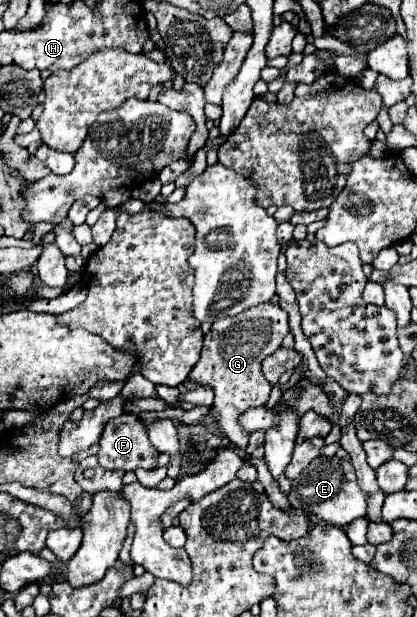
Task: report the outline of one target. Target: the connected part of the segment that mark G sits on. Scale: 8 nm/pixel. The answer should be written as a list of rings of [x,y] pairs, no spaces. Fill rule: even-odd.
[[[261,303],[239,315],[217,319],[211,325],[211,331],[205,335],[201,359],[189,373],[187,381],[209,385],[215,391],[215,403],[211,411],[213,421],[237,449],[247,449],[249,445],[249,431],[239,425],[239,417],[251,407],[265,405],[272,390],[272,385],[263,379],[263,375],[259,375],[261,361],[281,347],[281,341],[287,333],[287,313],[275,303]]]

